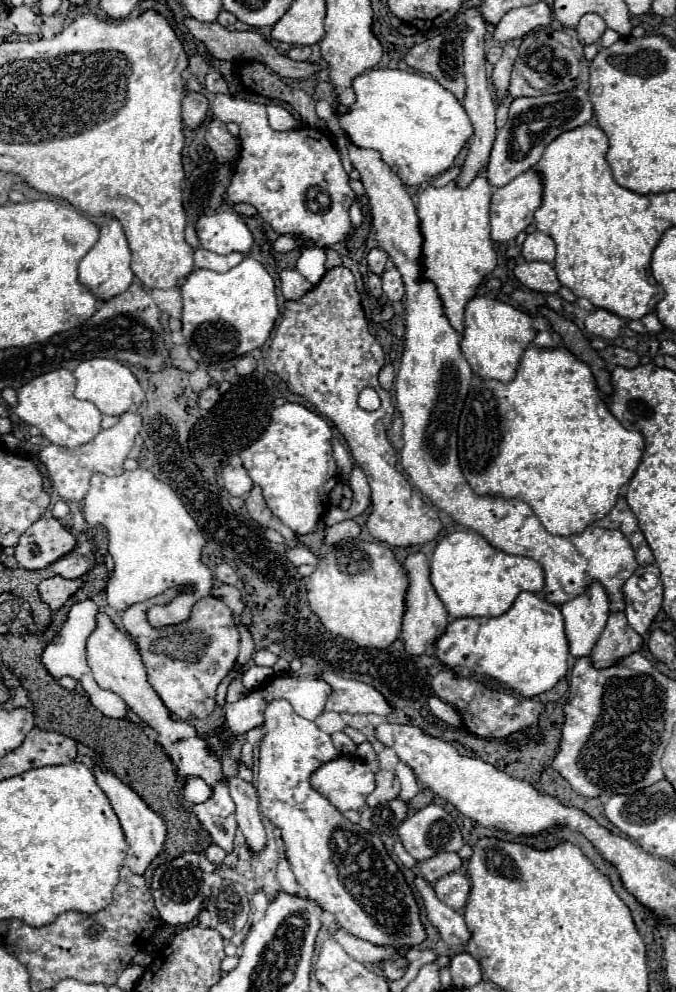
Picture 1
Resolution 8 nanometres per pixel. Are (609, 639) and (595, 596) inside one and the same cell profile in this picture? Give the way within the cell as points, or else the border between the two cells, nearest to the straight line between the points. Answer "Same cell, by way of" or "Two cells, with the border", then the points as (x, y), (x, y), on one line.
Two cells, with the border (589, 657), (602, 631), (606, 628), (606, 623), (611, 613)

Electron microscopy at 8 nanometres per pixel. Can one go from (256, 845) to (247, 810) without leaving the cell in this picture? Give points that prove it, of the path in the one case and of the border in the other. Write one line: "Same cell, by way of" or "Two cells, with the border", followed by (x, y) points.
Same cell, by way of (256, 828)

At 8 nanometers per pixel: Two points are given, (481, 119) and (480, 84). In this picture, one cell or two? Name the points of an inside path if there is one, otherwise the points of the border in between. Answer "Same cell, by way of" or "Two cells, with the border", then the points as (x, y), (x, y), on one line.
Same cell, by way of (479, 118), (472, 95)

